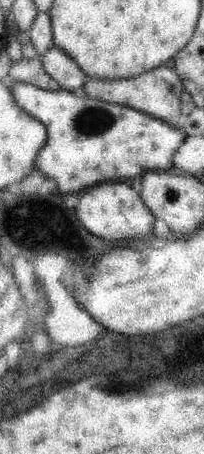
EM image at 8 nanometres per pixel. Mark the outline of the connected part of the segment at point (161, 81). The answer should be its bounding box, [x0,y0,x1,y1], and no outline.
[81,66,184,125]

